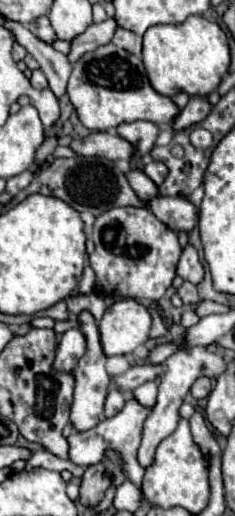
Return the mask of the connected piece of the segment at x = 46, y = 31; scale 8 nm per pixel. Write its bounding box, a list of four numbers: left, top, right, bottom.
[28,16,56,44]

